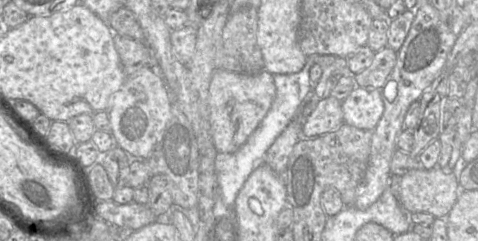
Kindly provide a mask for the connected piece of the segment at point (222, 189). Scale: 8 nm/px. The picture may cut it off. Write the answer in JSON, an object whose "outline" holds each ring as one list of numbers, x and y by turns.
{"outline":[[333,55,307,56,303,69,294,74,275,74,274,83,276,95,270,109,259,126,248,137,246,142,233,153,217,153,215,158,215,170,217,178,218,194,224,204,234,208,236,196,249,175,265,162,265,155,277,137,284,131,288,124,299,115,299,111,308,97,313,92,313,83,310,80,310,69,314,64,321,67,342,66,346,67,347,58]]}

